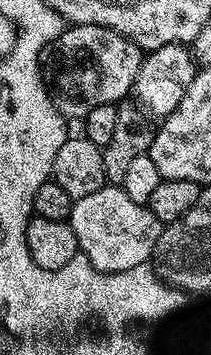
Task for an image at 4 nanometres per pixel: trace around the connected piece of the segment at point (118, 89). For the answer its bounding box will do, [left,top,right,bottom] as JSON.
[41,25,142,119]

